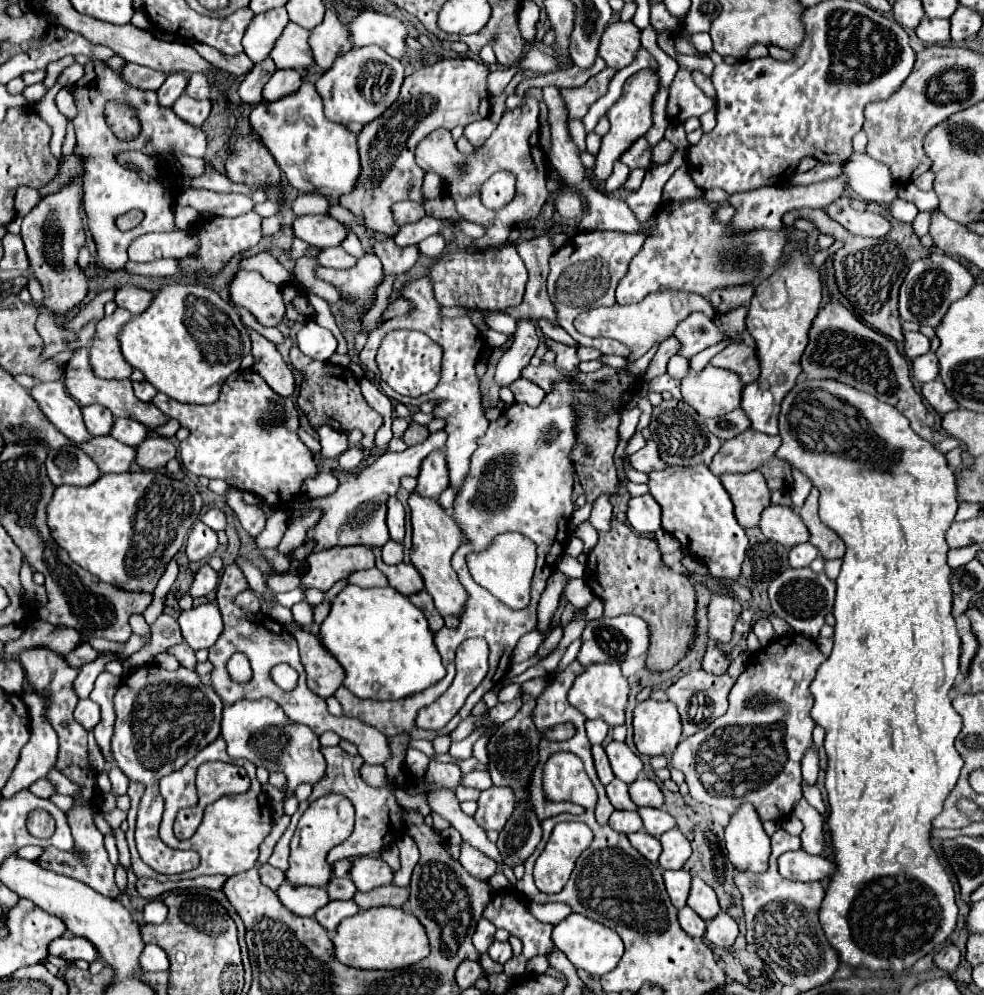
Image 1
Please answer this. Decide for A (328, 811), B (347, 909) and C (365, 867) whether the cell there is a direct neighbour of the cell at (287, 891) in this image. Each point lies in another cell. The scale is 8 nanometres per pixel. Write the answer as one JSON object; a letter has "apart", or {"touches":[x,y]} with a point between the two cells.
{"A":{"touches":[303,885]},"B":{"touches":[321,907]},"C":"apart"}

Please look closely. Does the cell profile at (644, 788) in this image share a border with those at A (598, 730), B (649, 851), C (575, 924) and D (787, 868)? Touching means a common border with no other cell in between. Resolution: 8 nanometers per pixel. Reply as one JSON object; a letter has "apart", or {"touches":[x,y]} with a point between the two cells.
{"A":"apart","B":"apart","C":"apart","D":"apart"}

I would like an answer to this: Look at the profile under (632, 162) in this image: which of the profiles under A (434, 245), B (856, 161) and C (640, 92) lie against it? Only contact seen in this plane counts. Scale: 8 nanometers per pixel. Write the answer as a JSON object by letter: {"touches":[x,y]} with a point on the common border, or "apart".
{"A":"apart","B":"apart","C":{"touches":[630,147]}}

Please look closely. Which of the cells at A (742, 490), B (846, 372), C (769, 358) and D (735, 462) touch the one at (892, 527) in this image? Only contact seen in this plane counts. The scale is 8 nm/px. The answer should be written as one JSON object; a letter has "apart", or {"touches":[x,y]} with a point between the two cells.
{"A":"apart","B":{"touches":[875,397]},"C":{"touches":[781,402]},"D":{"touches":[781,458]}}

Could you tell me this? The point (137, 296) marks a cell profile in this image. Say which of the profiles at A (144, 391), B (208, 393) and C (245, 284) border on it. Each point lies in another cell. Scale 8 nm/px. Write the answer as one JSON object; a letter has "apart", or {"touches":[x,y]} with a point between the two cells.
{"A":"apart","B":{"touches":[145,308]},"C":"apart"}

